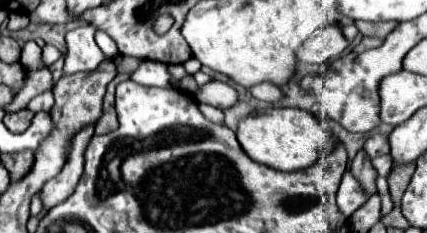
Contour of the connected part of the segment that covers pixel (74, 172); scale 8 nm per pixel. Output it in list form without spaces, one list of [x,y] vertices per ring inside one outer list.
[[[88,124],[84,126],[76,136],[74,136],[74,146],[72,146],[72,152],[70,152],[70,158],[68,162],[64,164],[62,172],[48,180],[40,192],[42,196],[42,202],[44,202],[44,208],[52,208],[60,202],[64,202],[76,188],[80,176],[82,176],[82,166],[84,166],[84,150],[90,142],[94,134],[94,124]]]

